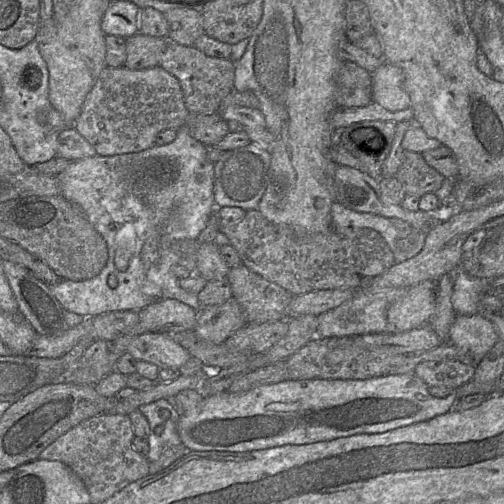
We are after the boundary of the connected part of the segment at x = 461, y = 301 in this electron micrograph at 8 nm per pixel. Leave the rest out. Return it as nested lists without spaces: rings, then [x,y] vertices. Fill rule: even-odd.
[[[459,265],[451,270],[449,273],[452,273],[453,279],[453,290],[451,295],[451,302],[455,313],[458,315],[474,315],[477,313],[489,313],[490,312],[482,312],[481,306],[481,298],[484,293],[492,291],[490,290],[489,282],[491,280],[487,280],[485,278],[478,278],[467,274],[463,271]]]

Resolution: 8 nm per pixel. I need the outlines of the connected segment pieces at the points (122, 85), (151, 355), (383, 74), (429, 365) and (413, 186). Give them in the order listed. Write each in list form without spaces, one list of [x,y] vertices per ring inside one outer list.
[[[160,66],[131,70],[106,67],[88,93],[73,126],[102,156],[139,152],[154,145],[158,133],[184,126],[190,115],[179,81]]]
[[[144,333],[132,339],[126,353],[137,361],[156,365],[159,369],[178,371],[191,358],[168,333]]]
[[[384,63],[371,73],[372,101],[389,111],[404,110],[411,106],[404,89],[405,76],[401,68]]]
[[[460,360],[426,361],[418,364],[414,374],[429,387],[456,390],[473,379],[476,366]]]
[[[405,150],[394,177],[401,183],[405,194],[421,197],[438,190],[444,177],[429,166],[420,153]]]

